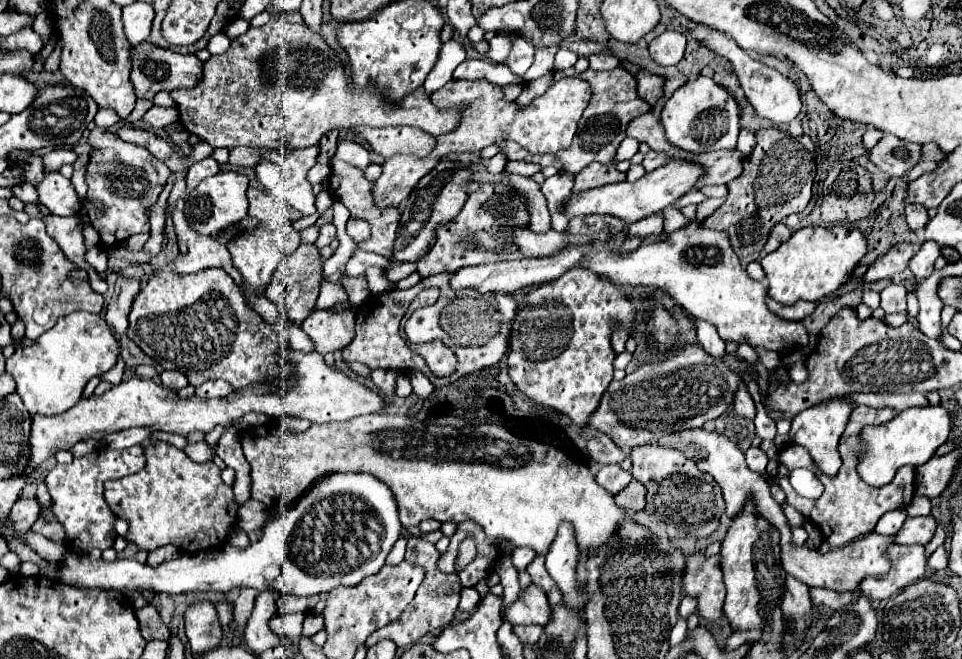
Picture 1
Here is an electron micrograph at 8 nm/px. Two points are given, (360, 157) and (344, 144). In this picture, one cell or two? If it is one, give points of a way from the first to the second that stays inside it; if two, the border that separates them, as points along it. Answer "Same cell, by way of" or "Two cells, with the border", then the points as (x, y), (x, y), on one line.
Same cell, by way of (352, 149)

